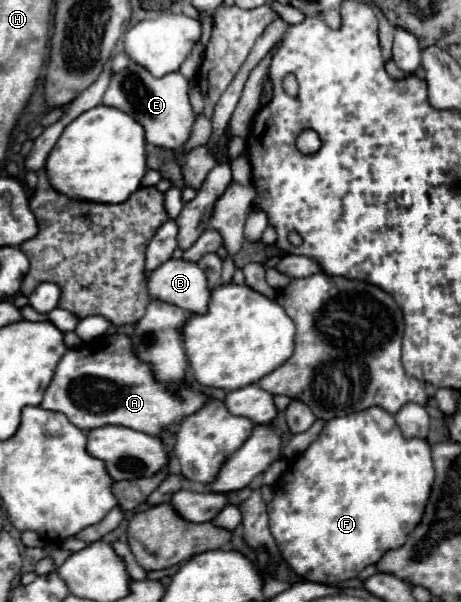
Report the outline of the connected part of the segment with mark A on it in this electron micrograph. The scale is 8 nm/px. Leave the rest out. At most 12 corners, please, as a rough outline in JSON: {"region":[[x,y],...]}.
{"region":[[130,338],[70,348],[44,410],[158,436],[204,394],[168,394]]}

